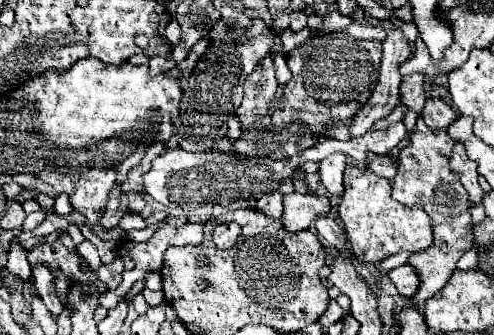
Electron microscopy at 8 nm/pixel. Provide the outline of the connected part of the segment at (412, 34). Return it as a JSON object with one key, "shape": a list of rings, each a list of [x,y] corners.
{"shape":[[[392,18],[391,21],[393,22],[395,27],[399,27],[404,33],[407,39],[409,39],[409,43],[411,45],[412,55],[415,50],[415,41],[417,37],[417,28],[414,23],[412,22],[404,22],[397,18]]]}

